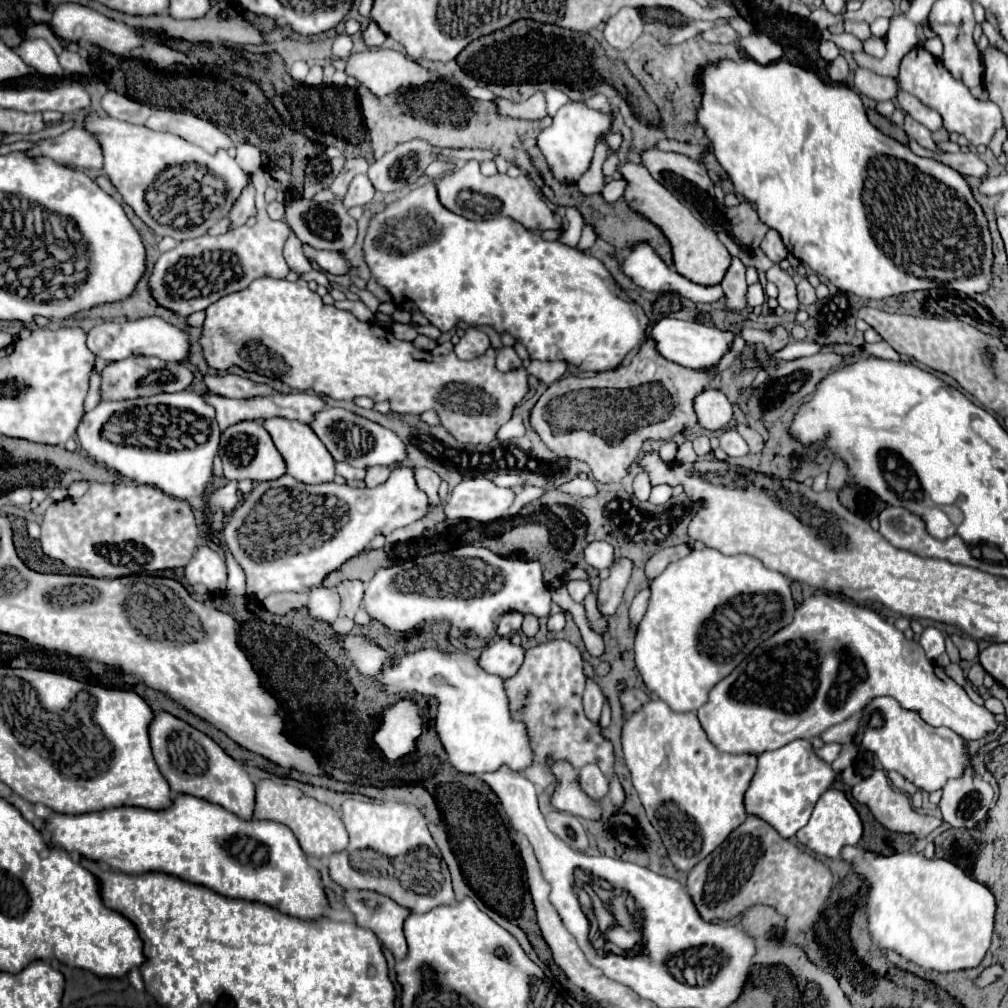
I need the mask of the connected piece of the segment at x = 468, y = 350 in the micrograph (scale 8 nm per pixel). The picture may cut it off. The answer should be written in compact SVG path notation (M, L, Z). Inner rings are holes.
M470 327L464 337L460 339L460 343L454 347L454 353L460 357L460 359L474 359L474 357L480 357L484 355L484 351L490 347L490 339L486 333L482 333L480 329L476 327Z

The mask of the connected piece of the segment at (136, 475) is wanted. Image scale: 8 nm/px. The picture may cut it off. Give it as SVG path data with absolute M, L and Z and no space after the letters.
M194 391L102 401L84 415L78 439L96 463L114 469L126 479L158 487L166 495L184 499L198 511L204 509L204 491L210 483L220 429L214 407Z

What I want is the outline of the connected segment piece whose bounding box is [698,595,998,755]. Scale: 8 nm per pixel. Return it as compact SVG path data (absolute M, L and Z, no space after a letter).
M830 595L806 597L796 609L794 623L756 647L728 677L714 685L710 699L698 709L698 721L718 751L760 755L780 749L794 739L818 737L832 725L864 709L872 697L880 695L896 697L904 709L916 709L930 725L948 725L962 739L982 739L998 727L994 715L986 707L976 705L944 669L926 659L918 641L908 641L902 631L876 611Z

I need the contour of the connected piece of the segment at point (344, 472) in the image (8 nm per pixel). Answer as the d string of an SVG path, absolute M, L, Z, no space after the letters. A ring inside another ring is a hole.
M336 463L336 473L338 475L342 475L346 481L360 481L360 479L364 479L364 475L366 475L366 471L364 469L356 469L356 467L352 467L352 465L344 465L344 463Z

